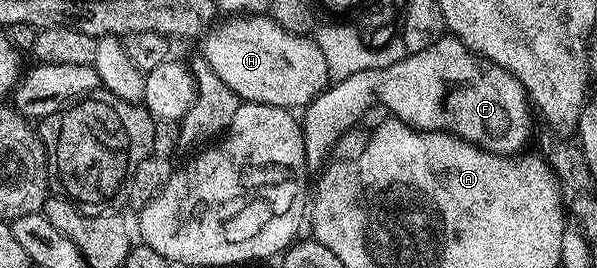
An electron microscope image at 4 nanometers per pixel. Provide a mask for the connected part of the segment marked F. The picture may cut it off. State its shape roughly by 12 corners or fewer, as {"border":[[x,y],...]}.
{"border":[[447,34],[335,79],[300,116],[307,173],[388,106],[423,132],[517,151],[519,80]]}

